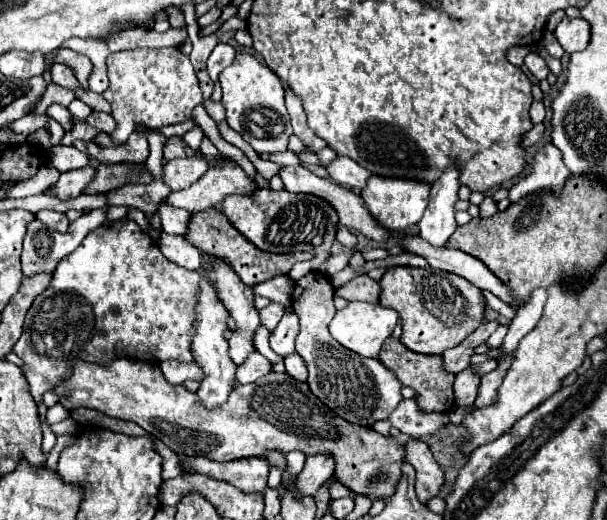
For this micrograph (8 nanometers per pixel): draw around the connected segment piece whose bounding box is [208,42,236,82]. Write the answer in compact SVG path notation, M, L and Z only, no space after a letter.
M220 42L220 44L214 48L214 52L212 52L210 58L208 58L208 74L210 74L210 78L212 78L214 82L218 80L218 74L220 74L226 66L232 64L234 56L236 56L236 50L234 50L230 44L222 44L222 42Z

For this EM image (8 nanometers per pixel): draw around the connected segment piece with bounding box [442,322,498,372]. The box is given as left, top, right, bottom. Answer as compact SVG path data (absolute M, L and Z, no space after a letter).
M484 322L474 334L470 334L462 344L458 344L456 348L450 348L446 350L442 356L444 356L444 362L446 362L446 368L450 368L450 372L462 372L468 364L470 364L470 356L472 356L472 350L480 344L484 344L488 340L488 336L496 330L498 322Z

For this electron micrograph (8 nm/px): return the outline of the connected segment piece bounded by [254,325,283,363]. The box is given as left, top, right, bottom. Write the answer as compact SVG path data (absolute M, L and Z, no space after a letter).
M260 326L254 335L254 346L256 350L266 357L270 362L277 363L283 361L283 358L277 355L269 346L270 331L264 326Z

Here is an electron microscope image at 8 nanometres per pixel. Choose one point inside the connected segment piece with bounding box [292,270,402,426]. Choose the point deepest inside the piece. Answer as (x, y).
(362, 391)

